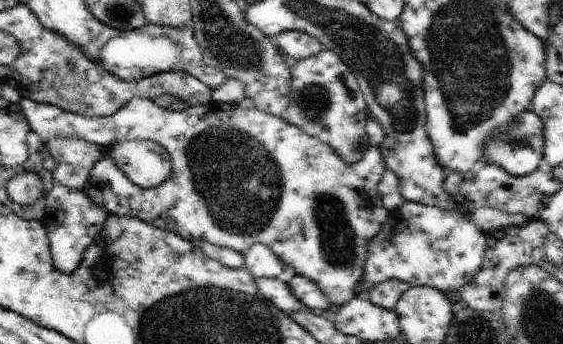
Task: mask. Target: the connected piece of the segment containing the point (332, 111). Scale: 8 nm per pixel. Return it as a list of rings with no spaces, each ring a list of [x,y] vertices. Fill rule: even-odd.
[[[322,50],[318,54],[296,61],[290,66],[290,94],[284,122],[301,128],[308,136],[318,138],[332,146],[346,164],[356,164],[371,147],[366,122],[369,108],[360,90],[358,80],[342,58],[332,51]]]

